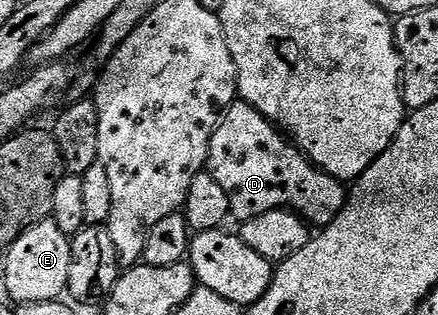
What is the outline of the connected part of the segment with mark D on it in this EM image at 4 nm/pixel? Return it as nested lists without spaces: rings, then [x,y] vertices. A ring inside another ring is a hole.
[[[243,100],[233,102],[224,111],[208,149],[207,169],[211,171],[214,180],[226,188],[226,196],[230,196],[232,205],[231,217],[240,218],[241,223],[249,222],[254,216],[262,216],[262,212],[287,208],[295,210],[313,227],[323,228],[330,225],[344,207],[345,183],[315,166],[299,146],[289,141],[273,123]]]

